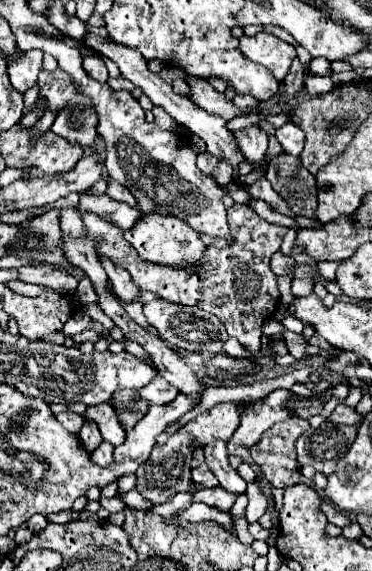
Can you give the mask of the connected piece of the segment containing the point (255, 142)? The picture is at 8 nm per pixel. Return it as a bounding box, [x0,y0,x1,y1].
[235,124,267,170]

